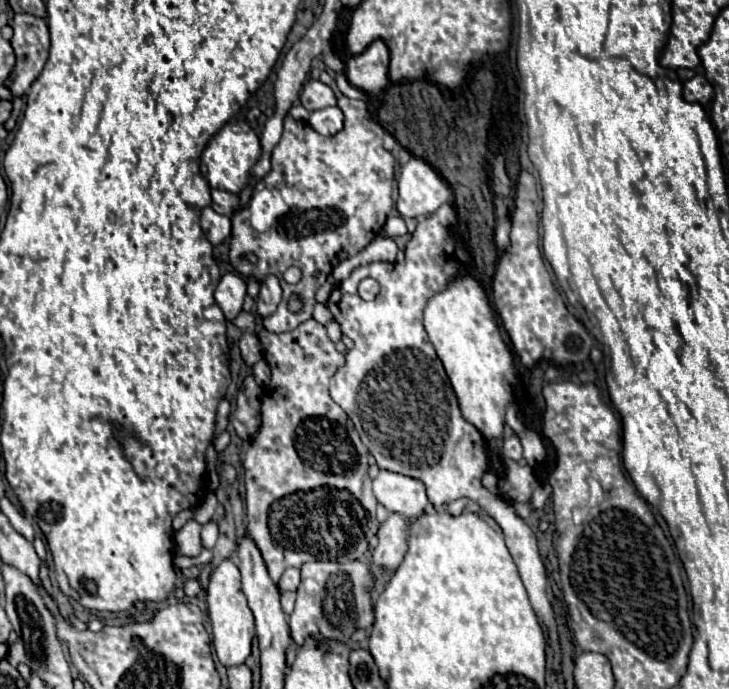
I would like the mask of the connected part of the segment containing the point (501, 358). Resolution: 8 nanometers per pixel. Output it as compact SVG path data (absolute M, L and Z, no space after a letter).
M472 276L458 278L426 304L424 328L444 364L464 420L474 424L484 440L502 438L506 406L514 400L514 358L500 336L482 286Z

